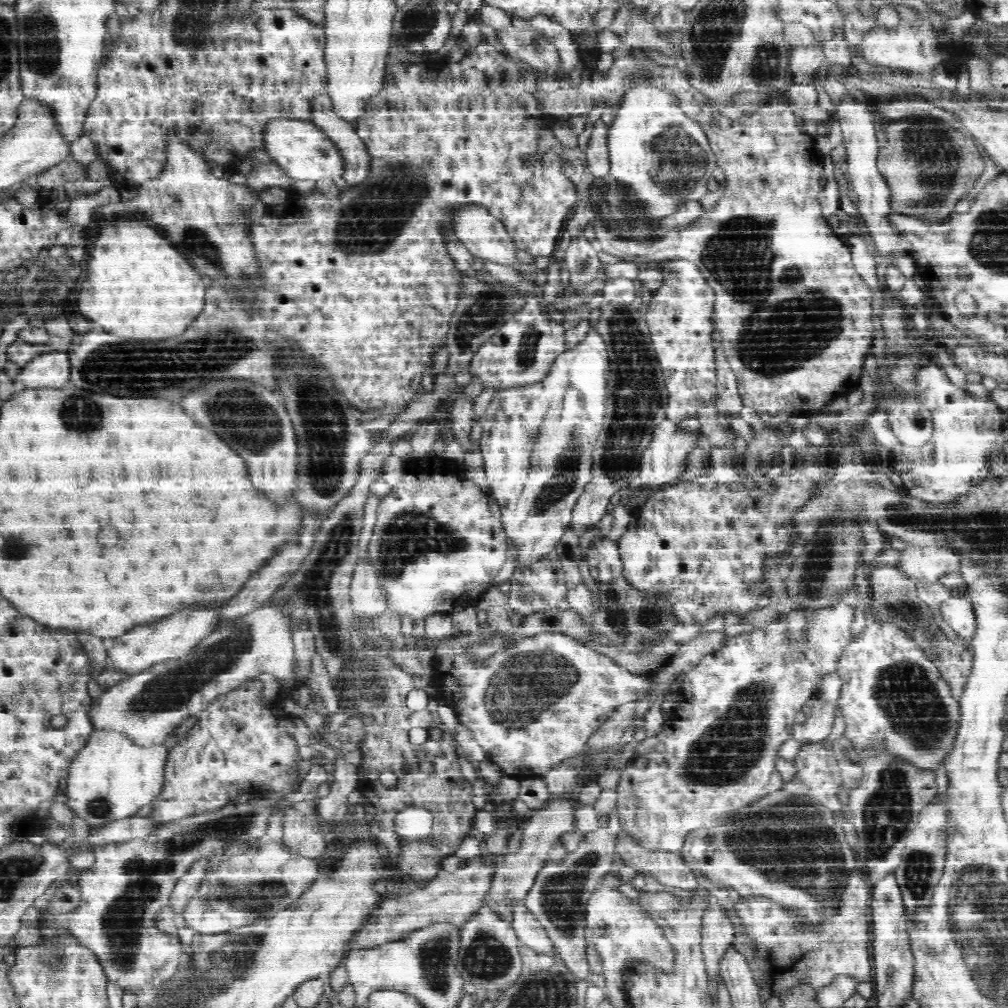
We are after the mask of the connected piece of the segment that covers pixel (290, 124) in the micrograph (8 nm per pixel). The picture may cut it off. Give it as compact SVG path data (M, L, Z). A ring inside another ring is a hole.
M277 119L268 123L266 151L294 180L333 181L347 168L342 149L313 122Z

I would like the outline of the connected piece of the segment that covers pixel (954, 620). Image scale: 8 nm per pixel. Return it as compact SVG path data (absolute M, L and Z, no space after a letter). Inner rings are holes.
M952 597L942 603L941 615L952 629L966 640L972 640L978 628L975 606L968 597Z

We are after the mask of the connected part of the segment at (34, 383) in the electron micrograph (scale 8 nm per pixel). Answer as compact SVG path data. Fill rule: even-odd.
M48 352L26 362L15 374L14 382L22 387L62 388L68 384L68 354L66 352Z

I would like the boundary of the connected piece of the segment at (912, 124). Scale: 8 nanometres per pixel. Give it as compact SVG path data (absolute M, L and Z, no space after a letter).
M924 116L892 121L887 134L889 144L879 149L877 168L890 183L891 206L894 212L920 218L926 224L942 224L954 212L958 198L964 198L974 186L974 180L992 164L992 158L988 158L988 162L982 158L964 128L950 128L938 120L924 120Z

